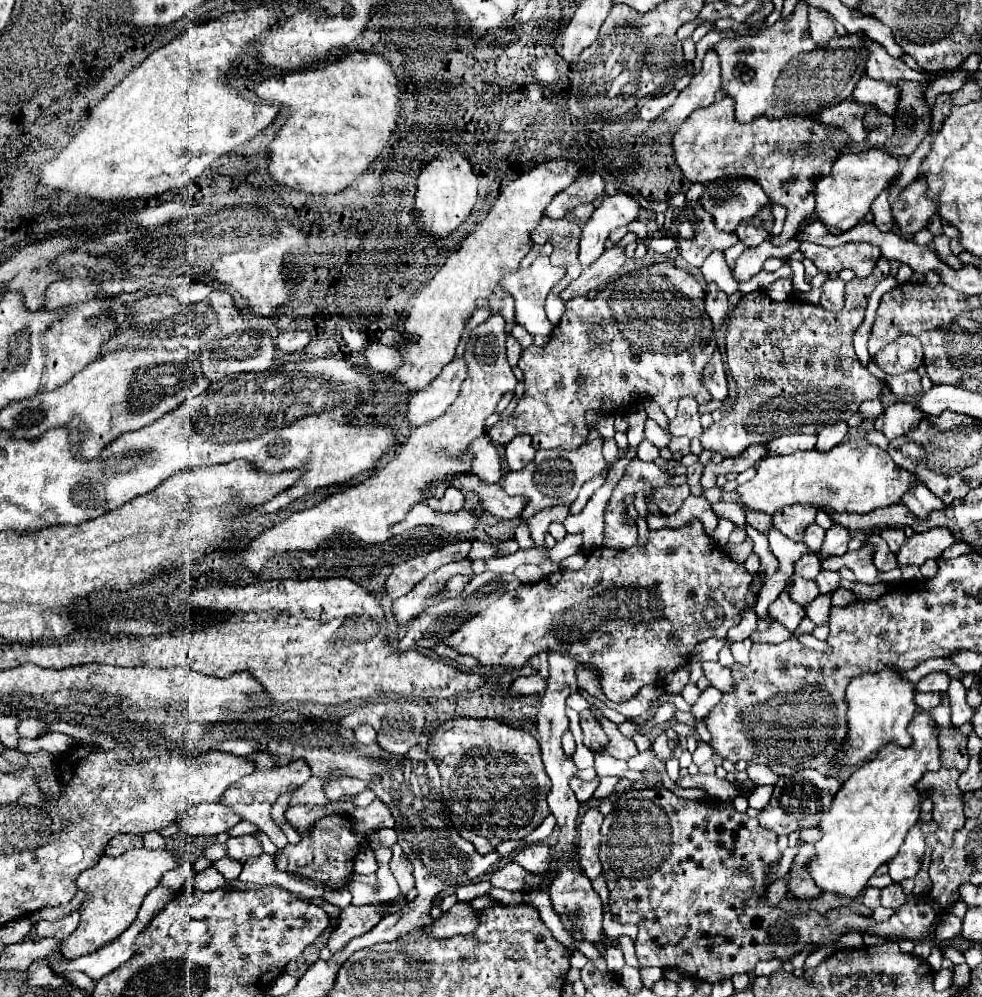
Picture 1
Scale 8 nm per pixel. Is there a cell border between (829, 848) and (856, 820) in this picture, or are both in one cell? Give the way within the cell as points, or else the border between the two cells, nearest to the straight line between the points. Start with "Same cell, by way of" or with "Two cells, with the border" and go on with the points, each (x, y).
Same cell, by way of (844, 836)

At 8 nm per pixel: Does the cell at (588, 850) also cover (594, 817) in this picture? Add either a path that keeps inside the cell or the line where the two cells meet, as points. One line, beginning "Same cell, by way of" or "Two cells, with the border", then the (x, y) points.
Same cell, by way of (590, 833)

